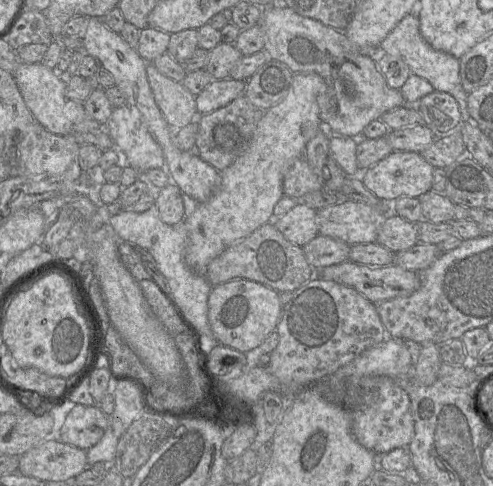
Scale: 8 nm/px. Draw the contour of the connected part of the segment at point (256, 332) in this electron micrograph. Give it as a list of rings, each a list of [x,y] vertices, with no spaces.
[[[246,279],[214,286],[208,298],[208,319],[214,341],[243,353],[259,347],[275,331],[281,312],[279,292]]]

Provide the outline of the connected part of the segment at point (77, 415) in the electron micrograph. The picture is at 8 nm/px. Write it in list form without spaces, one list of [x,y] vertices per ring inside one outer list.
[[[76,404],[66,415],[60,431],[60,440],[82,450],[96,445],[109,427],[109,417],[98,404]]]

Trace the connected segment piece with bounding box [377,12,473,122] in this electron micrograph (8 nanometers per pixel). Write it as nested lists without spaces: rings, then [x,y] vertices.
[[[411,13],[405,15],[380,43],[380,53],[388,53],[402,59],[414,73],[426,79],[436,91],[447,92],[457,101],[462,121],[473,122],[467,109],[468,93],[464,90],[460,79],[459,59],[444,51],[434,49],[420,33],[419,17]]]

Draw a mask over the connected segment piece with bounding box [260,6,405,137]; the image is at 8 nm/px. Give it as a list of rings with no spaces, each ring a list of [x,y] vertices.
[[[263,7],[260,24],[265,33],[264,50],[270,54],[272,59],[285,63],[294,74],[316,73],[324,79],[326,91],[317,96],[319,117],[321,121],[328,123],[333,131],[342,136],[353,137],[362,134],[371,121],[405,104],[400,89],[393,89],[387,85],[384,75],[378,68],[377,59],[373,55],[361,53],[350,42],[344,31],[302,16],[289,7]]]

